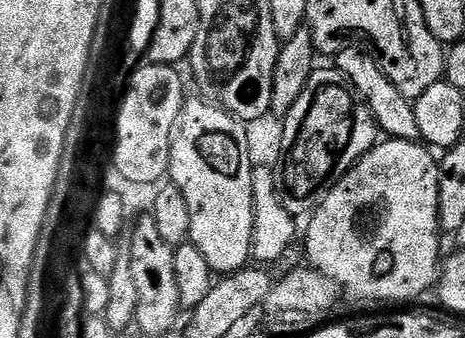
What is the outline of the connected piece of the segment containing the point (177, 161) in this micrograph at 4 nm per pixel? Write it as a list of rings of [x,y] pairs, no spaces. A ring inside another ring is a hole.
[[[188,98],[183,104],[183,116],[171,140],[169,179],[185,193],[185,202],[189,204],[189,241],[201,249],[212,272],[226,277],[252,262],[255,167],[250,159],[243,120],[206,98],[198,98]]]

